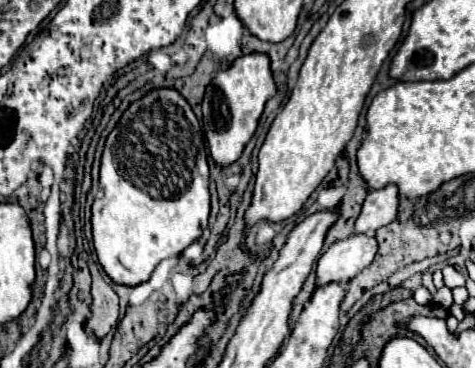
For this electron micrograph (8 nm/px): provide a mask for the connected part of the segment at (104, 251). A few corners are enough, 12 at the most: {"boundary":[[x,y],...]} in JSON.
{"boundary":[[178,90],[104,144],[98,262],[146,282],[210,216],[206,146]]}

